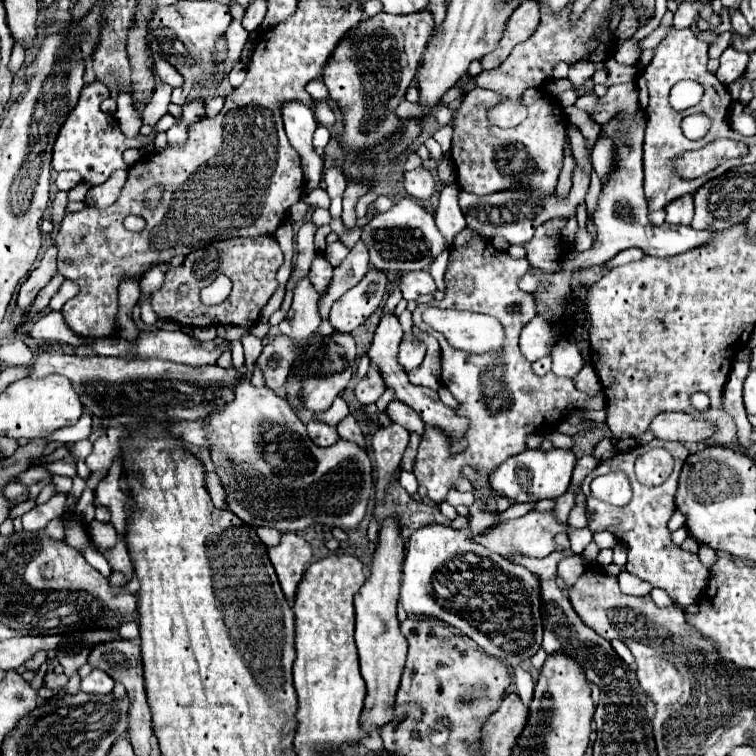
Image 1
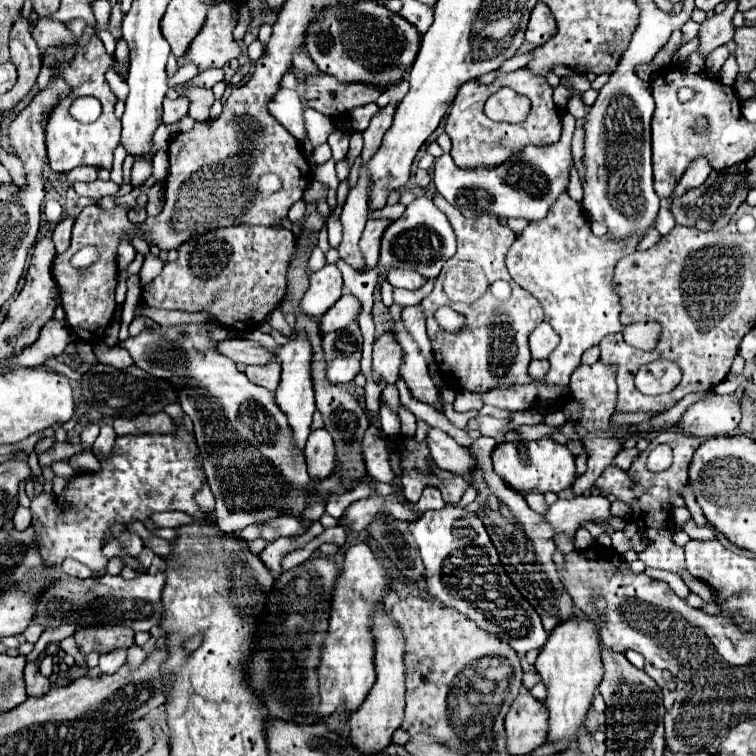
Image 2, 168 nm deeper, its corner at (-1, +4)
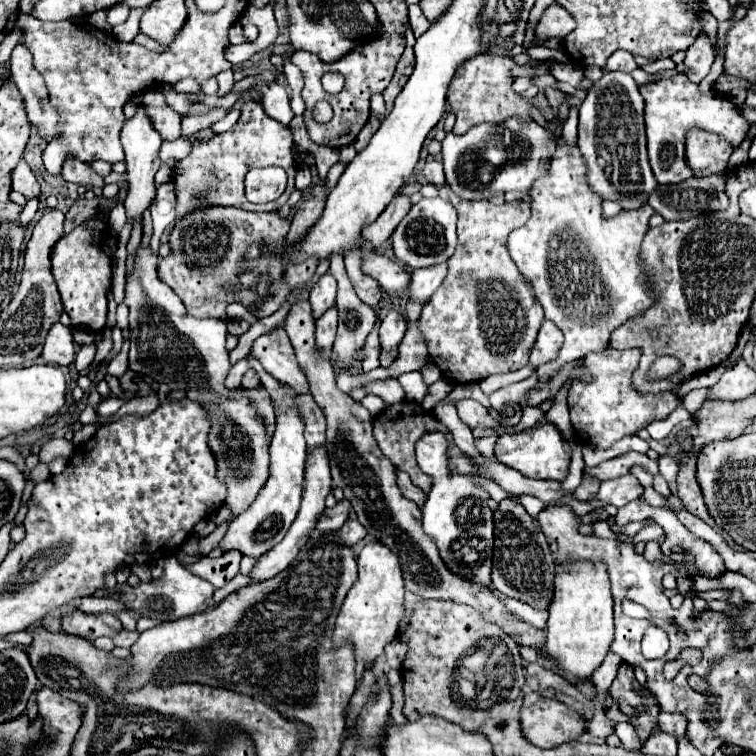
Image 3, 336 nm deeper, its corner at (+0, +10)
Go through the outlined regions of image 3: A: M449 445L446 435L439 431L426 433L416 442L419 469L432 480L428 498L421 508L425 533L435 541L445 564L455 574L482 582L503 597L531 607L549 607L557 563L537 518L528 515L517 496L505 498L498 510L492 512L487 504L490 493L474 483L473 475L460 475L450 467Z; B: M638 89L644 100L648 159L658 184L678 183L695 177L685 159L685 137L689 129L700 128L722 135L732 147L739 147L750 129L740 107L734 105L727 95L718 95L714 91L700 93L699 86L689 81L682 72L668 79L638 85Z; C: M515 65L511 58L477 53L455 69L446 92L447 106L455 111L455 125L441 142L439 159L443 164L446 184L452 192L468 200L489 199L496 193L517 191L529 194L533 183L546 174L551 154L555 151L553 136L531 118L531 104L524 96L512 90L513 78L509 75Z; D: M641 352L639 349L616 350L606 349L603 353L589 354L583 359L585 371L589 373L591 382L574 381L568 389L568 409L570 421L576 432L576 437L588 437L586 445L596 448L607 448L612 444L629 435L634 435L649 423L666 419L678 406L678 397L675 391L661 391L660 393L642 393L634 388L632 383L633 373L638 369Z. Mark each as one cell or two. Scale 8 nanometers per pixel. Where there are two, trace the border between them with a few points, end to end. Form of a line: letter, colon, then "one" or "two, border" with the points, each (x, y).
A: two, border (493, 512), (494, 538), (490, 570), (491, 585)
B: one
C: two, border (530, 117), (513, 115), (498, 122), (482, 121), (459, 135), (451, 132)
D: one

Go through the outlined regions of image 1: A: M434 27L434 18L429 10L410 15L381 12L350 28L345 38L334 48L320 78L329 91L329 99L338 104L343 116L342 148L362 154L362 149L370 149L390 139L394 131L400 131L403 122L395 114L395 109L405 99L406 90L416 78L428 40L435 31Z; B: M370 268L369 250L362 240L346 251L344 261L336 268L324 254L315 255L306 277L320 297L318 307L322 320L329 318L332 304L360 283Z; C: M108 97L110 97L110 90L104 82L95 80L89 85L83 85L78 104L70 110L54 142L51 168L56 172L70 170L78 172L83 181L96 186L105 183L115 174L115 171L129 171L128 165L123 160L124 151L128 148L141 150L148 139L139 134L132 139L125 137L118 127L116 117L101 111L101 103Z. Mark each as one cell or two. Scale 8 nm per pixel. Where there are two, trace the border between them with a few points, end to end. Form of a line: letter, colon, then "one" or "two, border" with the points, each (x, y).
A: one
B: two, border (334, 268), (329, 284), (320, 297)
C: one

